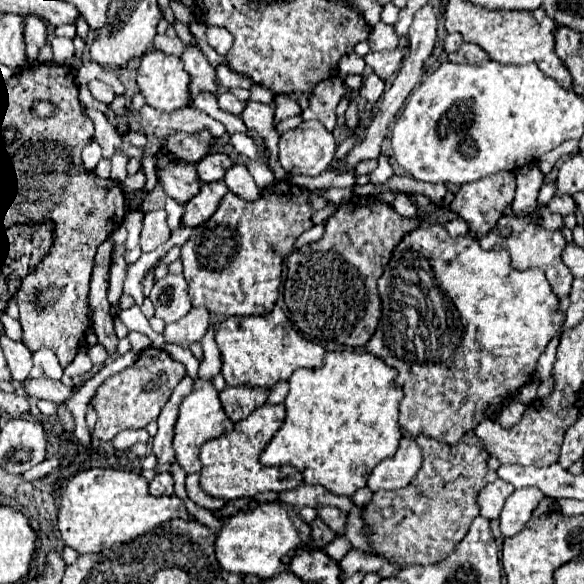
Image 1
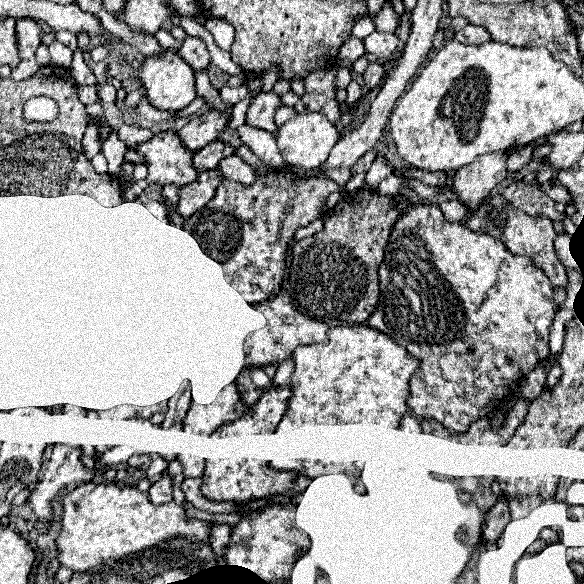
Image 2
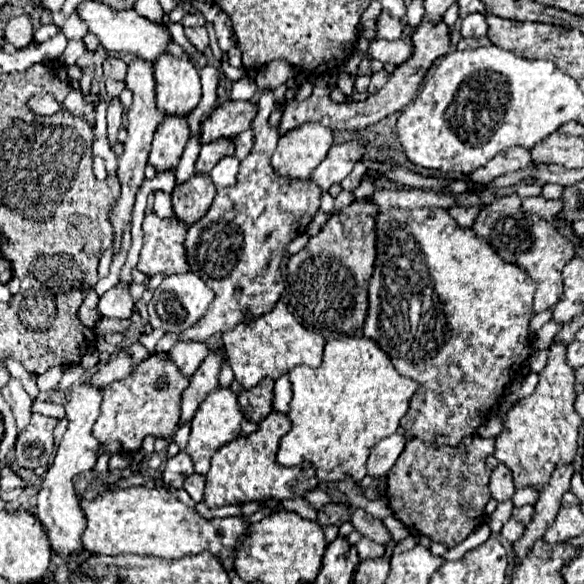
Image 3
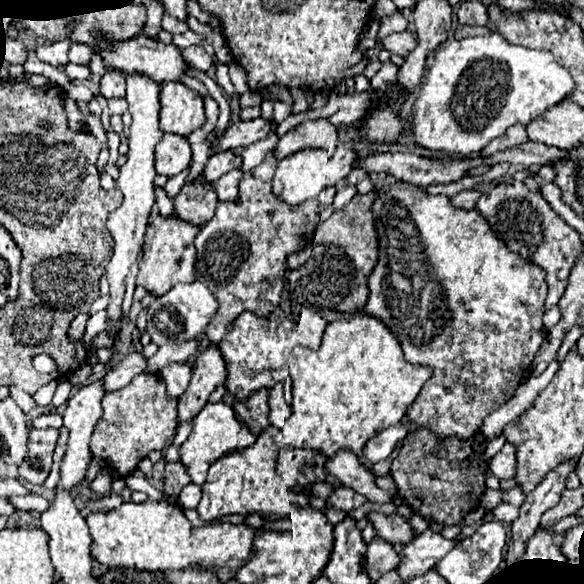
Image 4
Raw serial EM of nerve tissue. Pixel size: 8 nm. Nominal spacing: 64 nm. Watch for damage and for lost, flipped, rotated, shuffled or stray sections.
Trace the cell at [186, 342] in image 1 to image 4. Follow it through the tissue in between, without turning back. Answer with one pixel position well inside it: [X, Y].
[177, 376]

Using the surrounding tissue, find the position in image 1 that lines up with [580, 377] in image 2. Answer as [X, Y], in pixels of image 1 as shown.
[570, 390]

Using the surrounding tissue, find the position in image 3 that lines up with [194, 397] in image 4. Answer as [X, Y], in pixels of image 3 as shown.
[202, 384]

